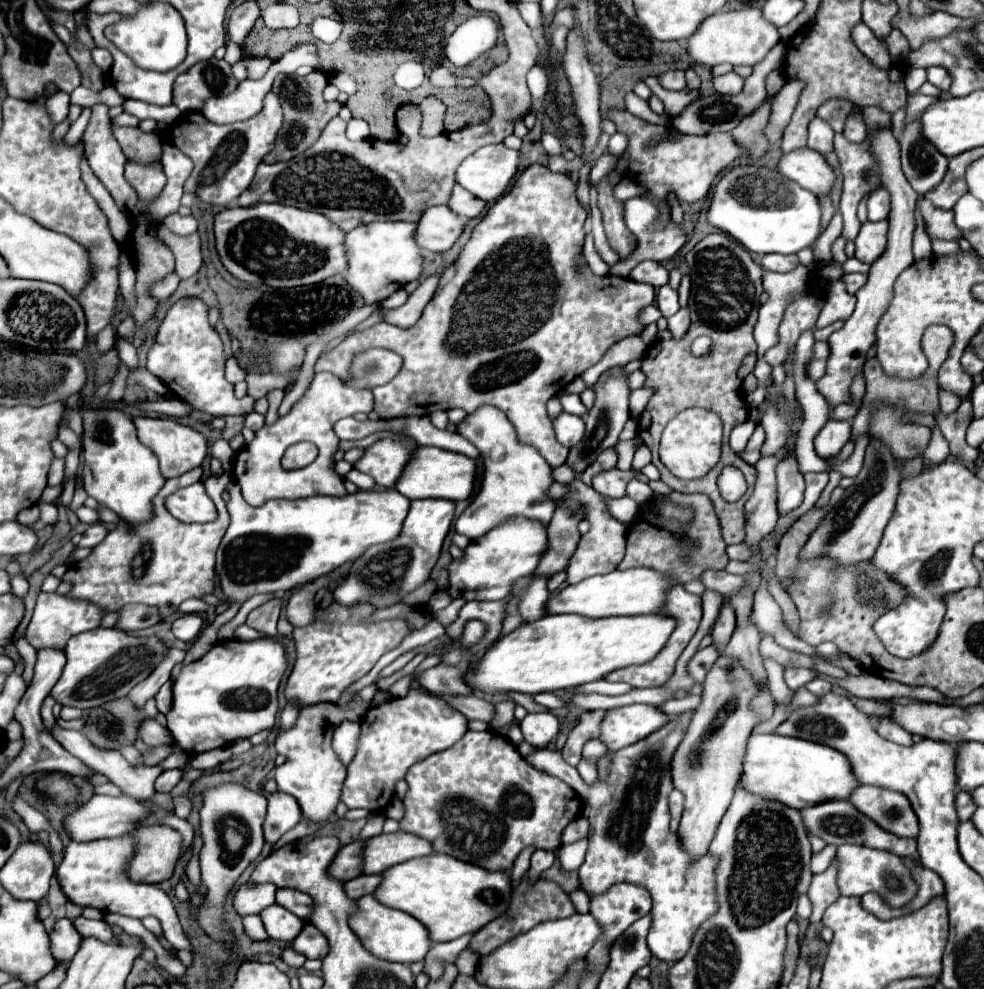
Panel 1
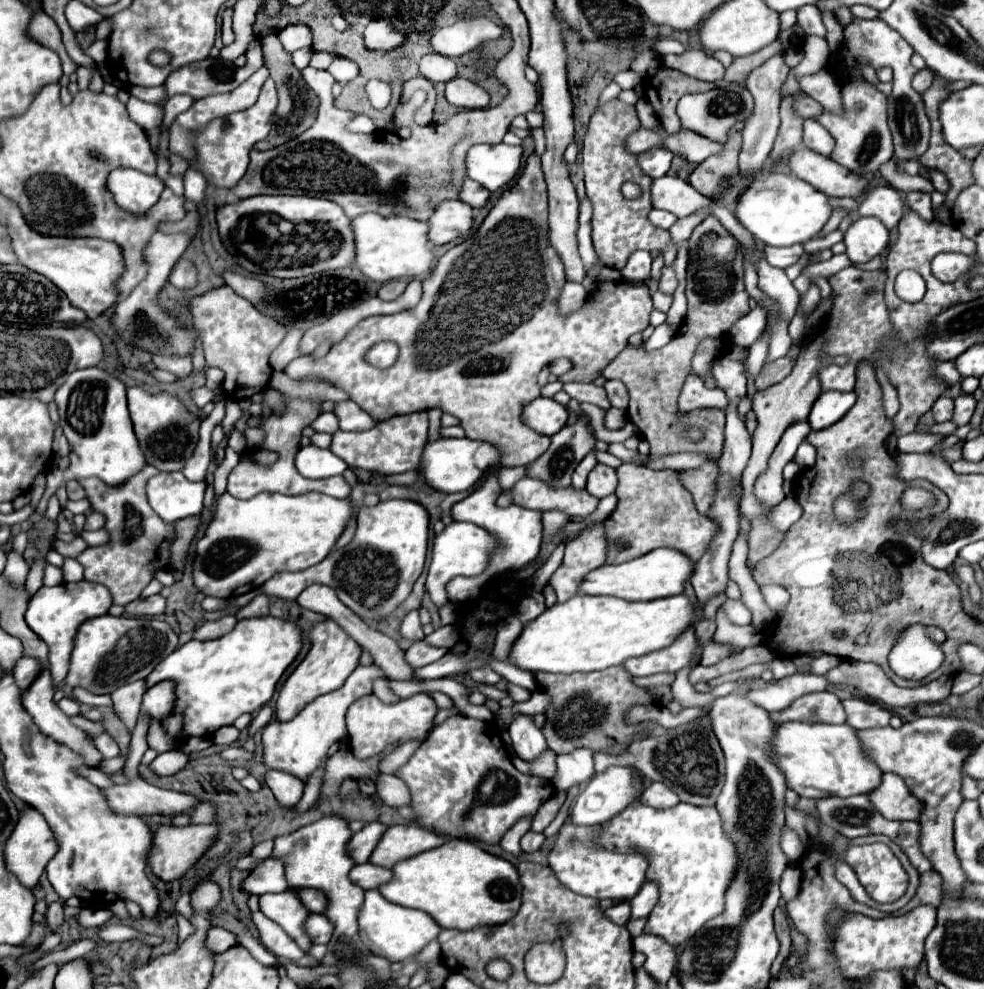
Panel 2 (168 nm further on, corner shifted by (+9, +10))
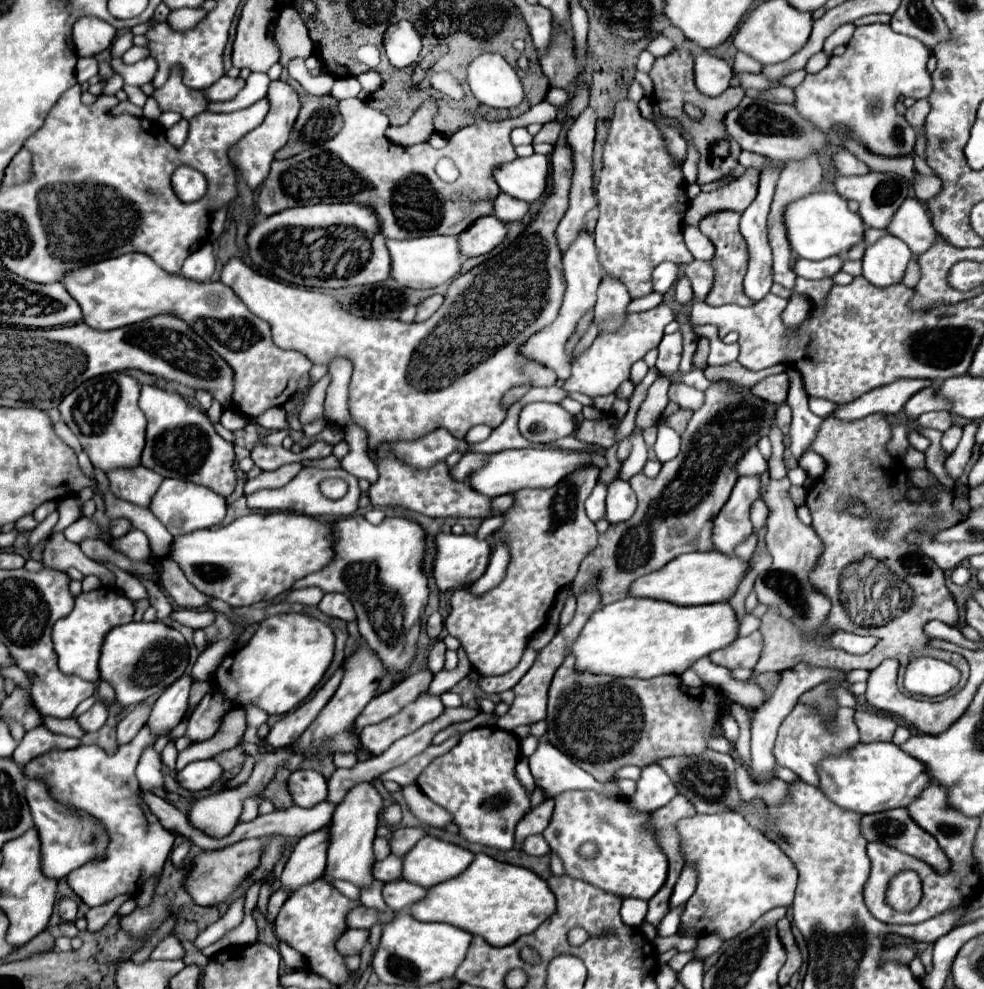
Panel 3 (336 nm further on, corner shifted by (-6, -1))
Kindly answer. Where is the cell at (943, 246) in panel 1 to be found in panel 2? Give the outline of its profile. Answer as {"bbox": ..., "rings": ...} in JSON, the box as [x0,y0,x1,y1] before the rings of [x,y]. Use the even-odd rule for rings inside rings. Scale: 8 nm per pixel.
{"bbox":[906,193,932,221],"rings":[[[908,193],[906,195],[906,205],[908,209],[912,209],[914,213],[920,213],[920,217],[924,217],[924,221],[932,221],[932,203],[930,203],[930,195],[928,193]]]}

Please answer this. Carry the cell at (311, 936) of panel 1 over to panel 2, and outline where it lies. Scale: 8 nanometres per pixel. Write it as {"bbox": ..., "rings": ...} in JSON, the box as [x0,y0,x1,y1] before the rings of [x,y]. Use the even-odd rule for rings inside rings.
{"bbox":[304,913,334,945],"rings":[[[314,913],[308,915],[304,929],[306,929],[312,943],[324,943],[324,945],[330,941],[332,931],[334,931],[332,923],[324,915],[314,915]]]}

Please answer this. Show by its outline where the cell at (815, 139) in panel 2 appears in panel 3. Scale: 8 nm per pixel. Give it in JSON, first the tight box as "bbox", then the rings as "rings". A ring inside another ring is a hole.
{"bbox":[833,150,871,176],"rings":[[[839,150],[833,156],[833,164],[839,170],[841,176],[863,176],[867,172],[871,172],[859,158],[855,158],[849,150]]]}

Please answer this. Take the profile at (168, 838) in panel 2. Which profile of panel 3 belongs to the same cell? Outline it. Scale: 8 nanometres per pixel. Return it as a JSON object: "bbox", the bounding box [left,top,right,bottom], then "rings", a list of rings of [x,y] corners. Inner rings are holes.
{"bbox":[185,838,263,906],"rings":[[[259,838],[241,840],[237,844],[223,848],[223,850],[201,852],[193,862],[193,870],[187,878],[185,888],[199,906],[223,904],[241,886],[241,882],[245,882],[251,876],[251,872],[259,866],[261,854],[263,854],[263,840],[259,840]]]}

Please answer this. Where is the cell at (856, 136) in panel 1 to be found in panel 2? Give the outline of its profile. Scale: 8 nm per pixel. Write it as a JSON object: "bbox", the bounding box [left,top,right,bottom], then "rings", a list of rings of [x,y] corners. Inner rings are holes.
{"bbox":[800,69,844,113],"rings":[[[828,69],[800,79],[800,89],[816,99],[830,113],[844,113],[844,103],[840,101],[840,83]]]}

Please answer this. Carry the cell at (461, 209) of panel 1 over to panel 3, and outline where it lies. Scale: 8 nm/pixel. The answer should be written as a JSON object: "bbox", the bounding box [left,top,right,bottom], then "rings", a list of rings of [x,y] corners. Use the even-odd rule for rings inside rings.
{"bbox":[495,194,529,222],"rings":[[[501,194],[495,200],[495,216],[503,222],[513,222],[513,220],[521,220],[525,214],[529,212],[529,204],[523,200],[517,200],[513,196]]]}

